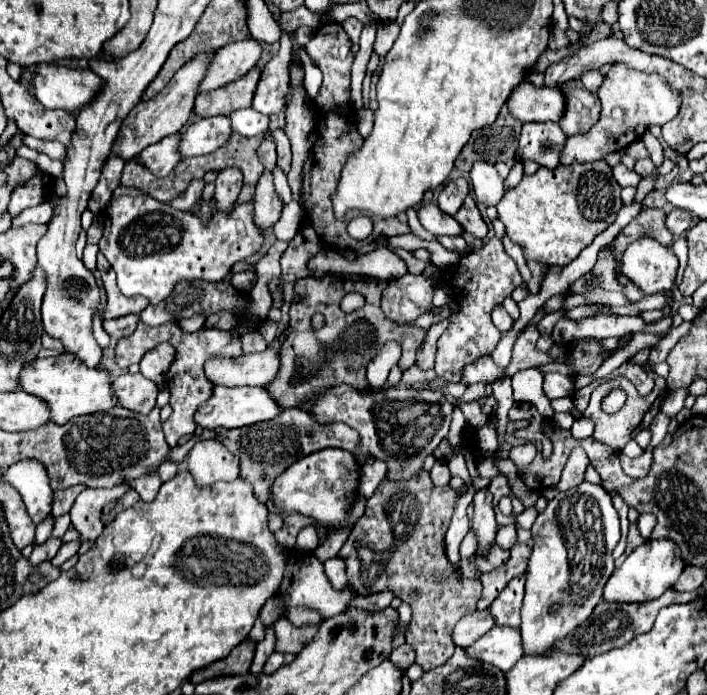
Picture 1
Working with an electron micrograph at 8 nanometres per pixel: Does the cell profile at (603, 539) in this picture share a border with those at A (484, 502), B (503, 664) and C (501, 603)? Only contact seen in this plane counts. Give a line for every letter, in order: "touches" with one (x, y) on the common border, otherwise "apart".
A: apart
B: touches (521, 640)
C: touches (522, 599)

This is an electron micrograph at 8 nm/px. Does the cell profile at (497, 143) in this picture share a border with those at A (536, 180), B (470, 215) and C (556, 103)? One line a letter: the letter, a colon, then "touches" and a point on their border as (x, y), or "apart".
A: apart
B: apart
C: touches (513, 114)

